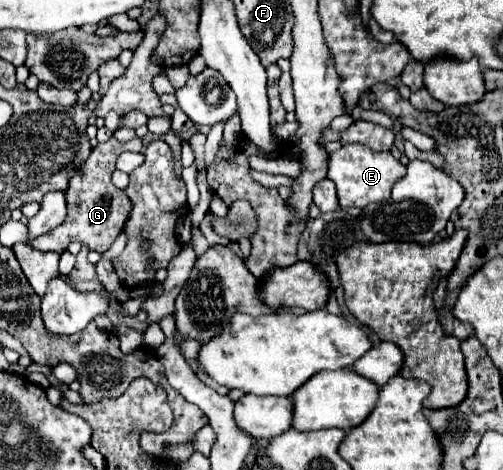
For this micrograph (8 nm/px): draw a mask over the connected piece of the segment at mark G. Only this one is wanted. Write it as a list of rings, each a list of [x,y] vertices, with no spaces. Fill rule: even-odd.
[[[109,138],[107,142],[101,142],[91,150],[91,156],[79,168],[79,172],[71,178],[71,184],[67,188],[67,218],[65,218],[65,222],[61,226],[53,228],[51,232],[39,236],[37,242],[33,242],[33,246],[37,250],[65,252],[65,248],[71,242],[87,244],[91,250],[95,250],[99,254],[109,250],[113,240],[121,234],[123,224],[131,212],[131,202],[127,200],[125,192],[115,188],[111,182],[111,174],[115,170],[115,160],[125,150],[141,152],[143,150],[141,138],[133,138],[131,142],[125,142],[125,144],[115,138]]]

